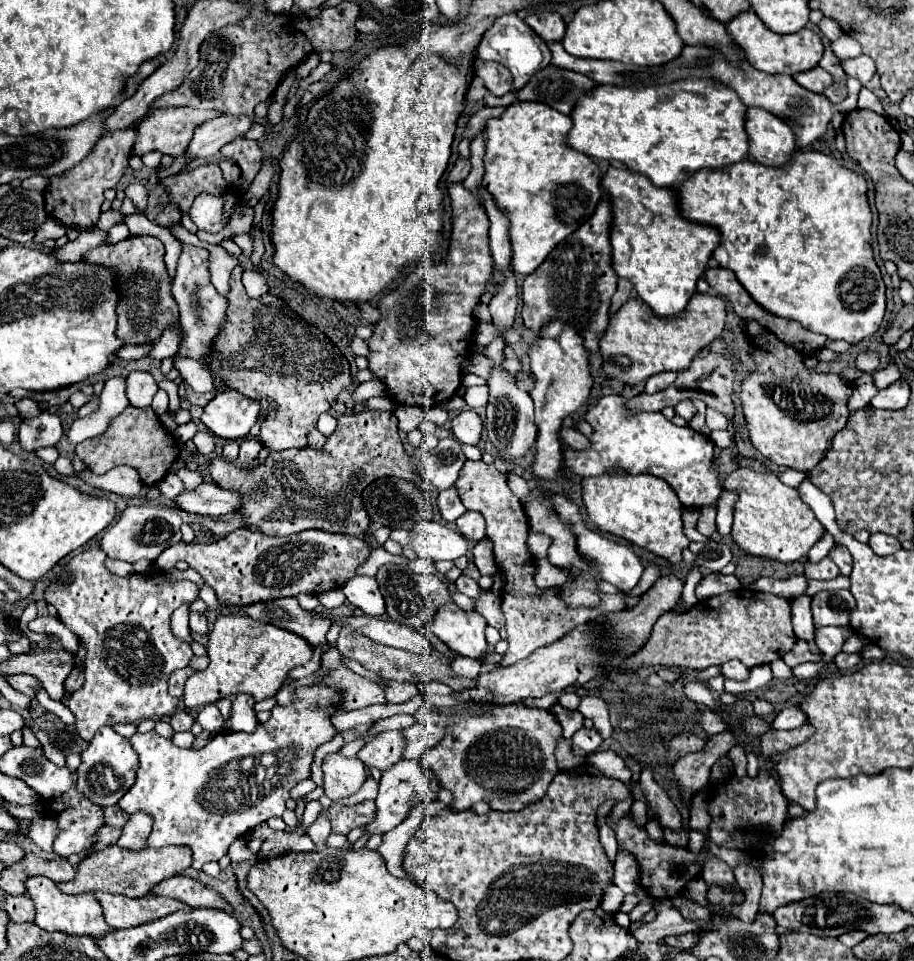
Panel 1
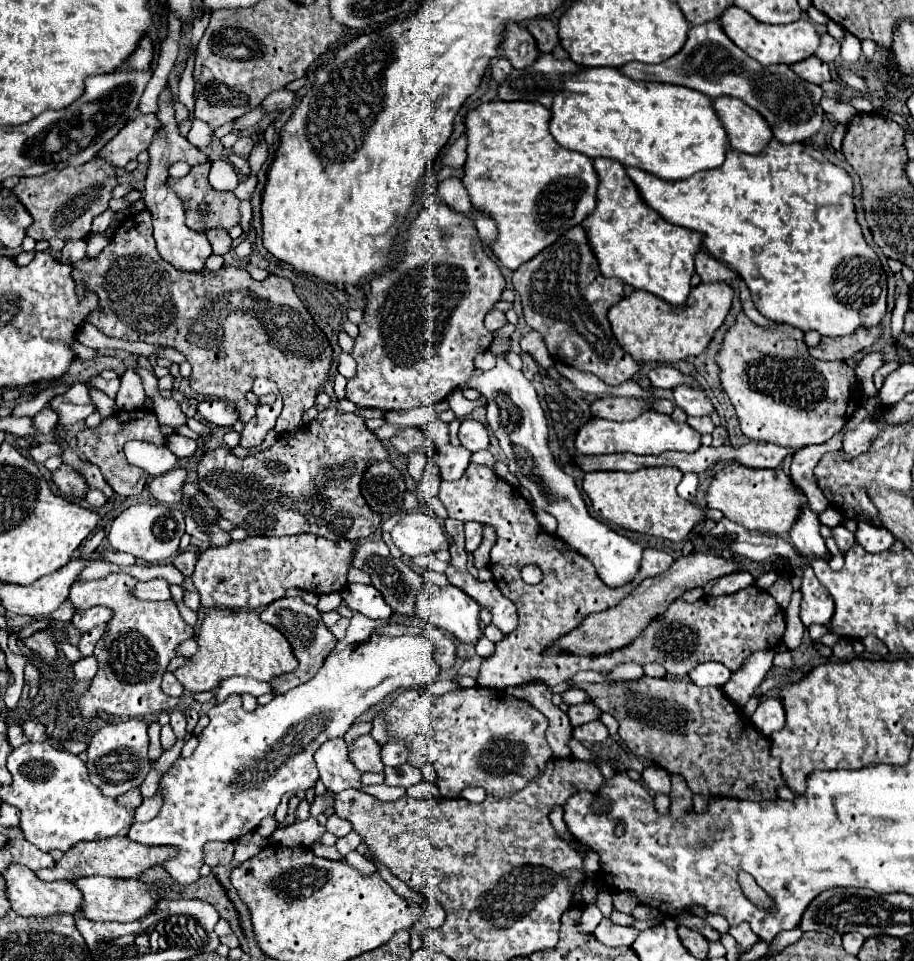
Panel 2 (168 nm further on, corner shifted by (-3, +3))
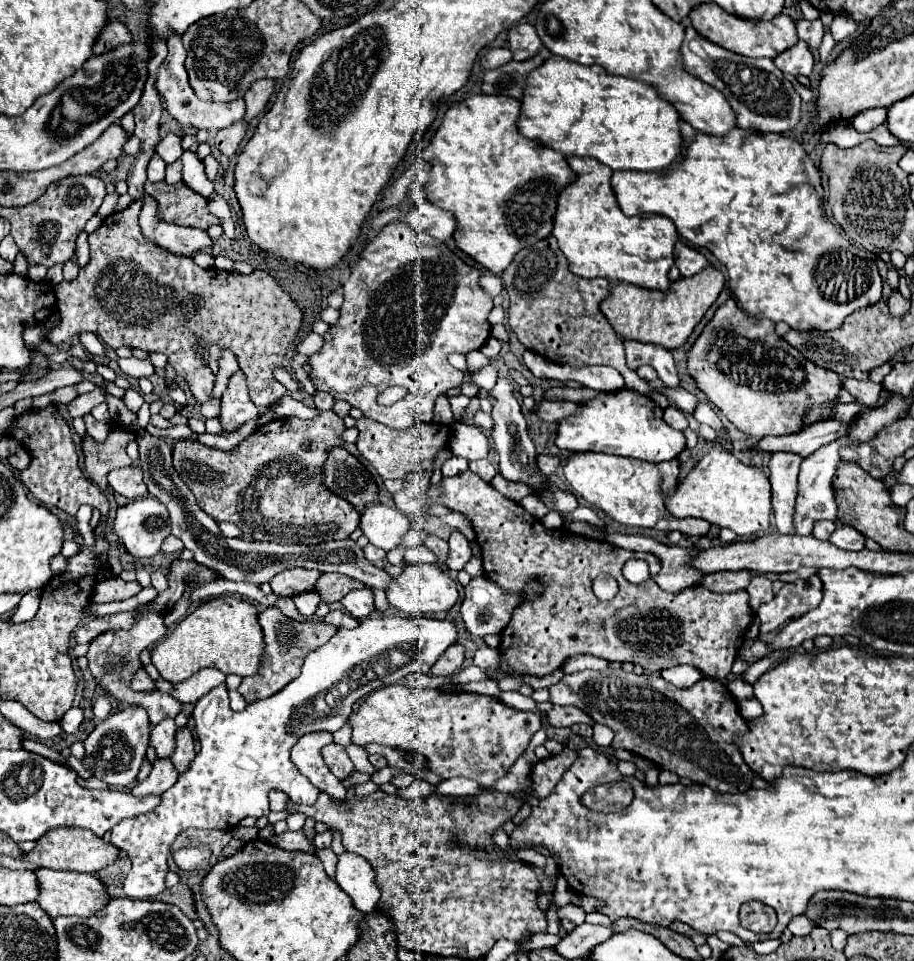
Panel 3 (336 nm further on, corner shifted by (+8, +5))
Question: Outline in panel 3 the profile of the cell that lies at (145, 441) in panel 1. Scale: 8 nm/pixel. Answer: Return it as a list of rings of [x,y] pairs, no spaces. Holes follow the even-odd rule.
[[[117,425],[111,427],[111,433],[107,435],[107,441],[103,443],[97,443],[93,441],[91,435],[85,435],[83,437],[83,455],[85,455],[85,469],[89,473],[89,477],[101,487],[101,491],[105,493],[115,493],[111,491],[111,485],[107,485],[107,473],[111,469],[121,469],[121,467],[129,467],[133,461],[129,459],[129,455],[125,453],[125,447],[129,441],[135,441],[135,431],[131,427],[125,427],[125,425]]]

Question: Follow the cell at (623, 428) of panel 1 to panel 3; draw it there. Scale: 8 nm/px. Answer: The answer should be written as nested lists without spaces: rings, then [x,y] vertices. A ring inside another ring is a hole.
[[[629,389],[603,393],[593,401],[585,401],[579,413],[567,417],[565,421],[559,421],[557,439],[555,439],[557,447],[571,453],[595,451],[595,453],[643,459],[651,463],[675,459],[685,449],[685,443],[687,439],[683,431],[677,431],[665,423],[663,409],[651,397]]]

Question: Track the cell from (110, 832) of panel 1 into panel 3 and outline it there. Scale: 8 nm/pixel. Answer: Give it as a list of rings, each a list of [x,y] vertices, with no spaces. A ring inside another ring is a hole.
[[[171,759],[167,761],[155,761],[149,777],[145,781],[139,781],[133,789],[131,795],[135,797],[147,797],[147,795],[163,795],[175,781],[177,781],[177,769],[173,767]]]

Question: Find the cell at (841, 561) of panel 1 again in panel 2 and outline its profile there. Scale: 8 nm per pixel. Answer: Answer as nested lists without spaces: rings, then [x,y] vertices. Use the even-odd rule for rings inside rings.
[[[838,525],[838,527],[832,527],[832,537],[834,537],[834,541],[836,541],[836,545],[838,545],[838,549],[844,553],[844,551],[848,551],[852,545],[854,545],[854,533],[850,533],[846,527],[842,527],[842,525]]]

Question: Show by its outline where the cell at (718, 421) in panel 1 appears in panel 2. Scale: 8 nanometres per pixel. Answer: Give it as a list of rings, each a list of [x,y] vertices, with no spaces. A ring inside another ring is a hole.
[[[658,365],[658,367],[654,367],[654,369],[648,373],[648,377],[650,377],[650,383],[652,383],[654,387],[660,387],[660,389],[672,389],[672,387],[676,387],[678,383],[692,383],[692,385],[700,387],[692,377],[680,373],[680,371],[674,369],[674,367],[668,367],[668,365]]]

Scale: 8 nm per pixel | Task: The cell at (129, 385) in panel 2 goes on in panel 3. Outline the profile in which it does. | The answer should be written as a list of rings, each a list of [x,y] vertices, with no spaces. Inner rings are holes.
[[[95,387],[91,393],[77,395],[77,399],[73,399],[67,405],[67,411],[69,411],[71,417],[83,417],[85,413],[89,413],[93,407],[97,407],[103,401],[107,401],[107,393],[103,389],[99,389],[99,387]]]

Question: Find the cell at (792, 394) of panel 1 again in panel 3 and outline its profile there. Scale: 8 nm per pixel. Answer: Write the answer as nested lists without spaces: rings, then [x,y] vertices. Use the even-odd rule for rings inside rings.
[[[733,299],[725,301],[715,317],[705,325],[703,333],[687,353],[687,371],[697,381],[697,387],[709,397],[709,401],[745,435],[791,435],[803,429],[807,411],[815,405],[835,403],[841,393],[841,379],[835,371],[817,367],[793,349],[783,337],[775,333],[775,323],[767,319],[755,319],[743,313]]]

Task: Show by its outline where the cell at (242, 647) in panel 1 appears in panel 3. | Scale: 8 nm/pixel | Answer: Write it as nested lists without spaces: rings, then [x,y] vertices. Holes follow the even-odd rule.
[[[223,595],[223,597],[215,597],[209,601],[203,601],[191,615],[187,615],[173,633],[169,633],[155,649],[153,649],[153,665],[157,667],[159,675],[165,681],[171,683],[183,683],[187,681],[191,675],[195,675],[199,669],[205,667],[215,667],[219,671],[223,671],[225,675],[233,673],[239,677],[247,677],[247,675],[255,675],[259,673],[259,661],[263,659],[263,631],[257,623],[257,609],[255,605],[247,603],[247,601],[239,601],[235,597]]]

